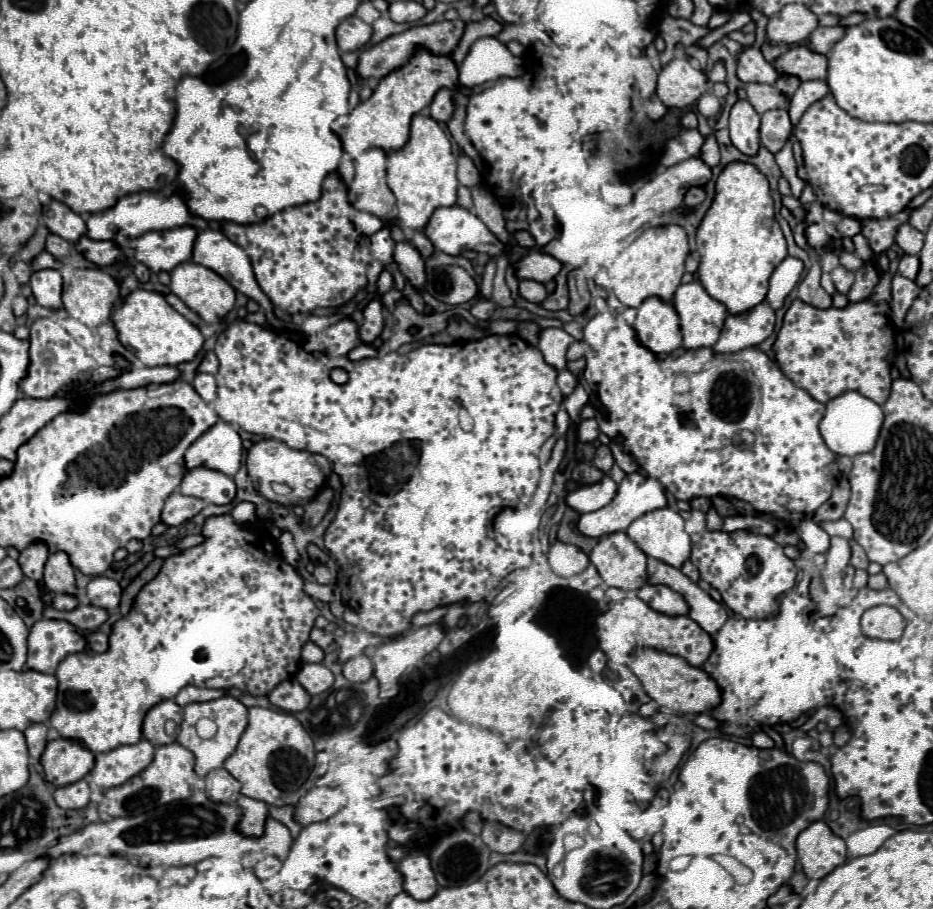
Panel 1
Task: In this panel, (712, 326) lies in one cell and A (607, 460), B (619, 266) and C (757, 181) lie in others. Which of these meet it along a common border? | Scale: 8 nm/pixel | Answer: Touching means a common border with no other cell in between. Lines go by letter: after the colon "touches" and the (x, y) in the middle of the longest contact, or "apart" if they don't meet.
A: apart
B: touches (674, 292)
C: touches (712, 297)

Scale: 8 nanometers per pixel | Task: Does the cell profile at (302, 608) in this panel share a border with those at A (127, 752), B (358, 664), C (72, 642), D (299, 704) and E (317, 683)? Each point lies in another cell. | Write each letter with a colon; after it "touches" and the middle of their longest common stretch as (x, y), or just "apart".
A: touches (119, 746)
B: apart
C: touches (66, 656)
D: touches (278, 684)
E: touches (298, 669)

